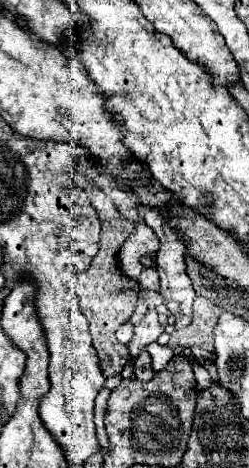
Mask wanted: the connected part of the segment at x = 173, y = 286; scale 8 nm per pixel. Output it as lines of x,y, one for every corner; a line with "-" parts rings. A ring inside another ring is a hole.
145,207
145,223
155,231
155,235
159,237
159,243
161,243
161,249
159,253
155,253
155,261
157,261
157,273
161,277
161,295
167,299
167,301
177,301
181,303
179,307
179,313
181,317
175,321
175,323
189,323
191,321
191,313
193,313
193,301
195,301
195,289
191,285
191,279
187,277
185,273
185,245
183,241
179,239
179,235
165,223
165,217
161,217
163,213
157,211
157,209
149,209

